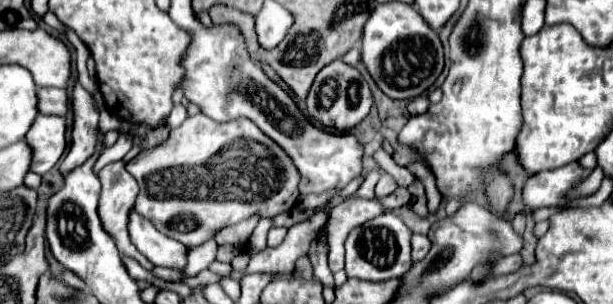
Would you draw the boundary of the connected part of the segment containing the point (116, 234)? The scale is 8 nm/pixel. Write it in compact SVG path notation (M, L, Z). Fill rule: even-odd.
M115 161L115 163L105 165L105 167L99 171L97 177L99 177L99 181L101 181L101 197L99 197L97 213L99 213L99 217L101 217L103 229L113 237L113 241L115 241L115 245L117 245L117 249L119 249L119 255L125 255L125 257L131 257L131 259L139 261L139 265L145 267L145 269L153 269L153 263L151 263L145 255L137 253L137 249L135 249L135 245L131 243L129 233L127 233L129 211L131 211L131 207L133 207L133 203L135 203L135 197L137 197L137 193L139 193L137 181L127 173L123 161Z

